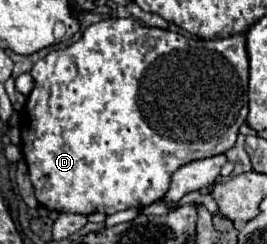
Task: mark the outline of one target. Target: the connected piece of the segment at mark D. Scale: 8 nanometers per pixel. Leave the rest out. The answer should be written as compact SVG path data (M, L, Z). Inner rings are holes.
M133 17L103 19L95 25L91 25L89 29L85 29L85 33L81 35L79 41L39 59L33 65L31 75L35 79L35 85L33 85L31 95L27 97L27 103L25 103L23 115L21 115L21 149L23 149L23 157L27 161L27 167L29 167L29 177L31 177L33 189L35 189L37 203L51 211L59 211L59 213L69 211L69 213L89 215L89 213L101 211L105 215L113 215L123 209L147 207L155 201L161 201L169 189L171 175L179 167L183 167L189 161L213 157L213 155L219 155L219 153L225 153L227 149L231 149L239 135L239 127L247 119L249 57L247 57L245 37L241 37L241 35L207 41L207 39L199 39L199 37L183 37L181 33L173 33L173 31L165 31L165 29L147 27Z

